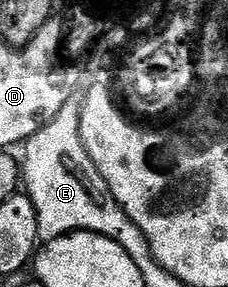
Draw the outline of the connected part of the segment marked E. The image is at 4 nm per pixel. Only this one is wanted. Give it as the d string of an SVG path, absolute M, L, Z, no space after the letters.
M71 99L52 123L24 142L26 154L20 157L20 173L24 178L24 192L36 207L39 238L48 242L65 233L95 233L120 243L136 259L147 258L150 248L146 237L118 206L104 175L100 175L80 139L81 114L79 102Z

